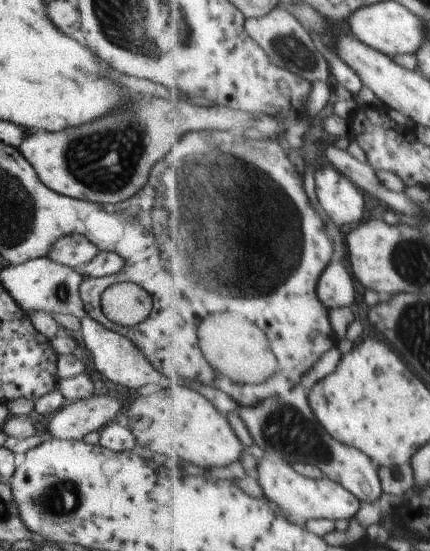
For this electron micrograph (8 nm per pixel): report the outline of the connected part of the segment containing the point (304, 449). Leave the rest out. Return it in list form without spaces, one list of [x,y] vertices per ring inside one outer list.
[[[300,383],[275,396],[269,396],[267,400],[257,403],[255,406],[239,405],[239,417],[245,422],[253,442],[264,452],[266,458],[277,461],[293,463],[311,463],[318,466],[325,476],[342,484],[349,492],[352,492],[359,500],[365,502],[377,502],[383,486],[380,480],[379,467],[375,468],[371,458],[363,454],[361,450],[353,446],[343,446],[341,442],[333,440],[329,432],[321,428],[313,416],[313,410],[309,406],[307,390]]]

